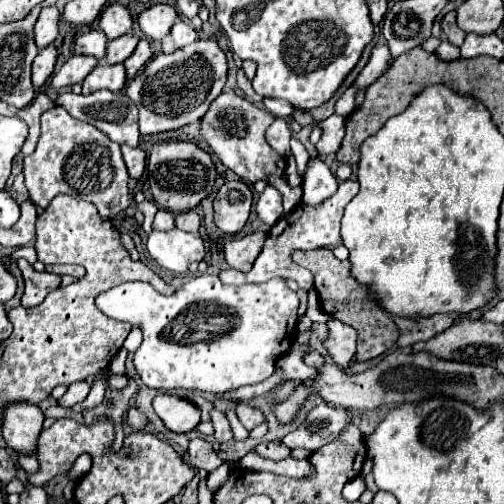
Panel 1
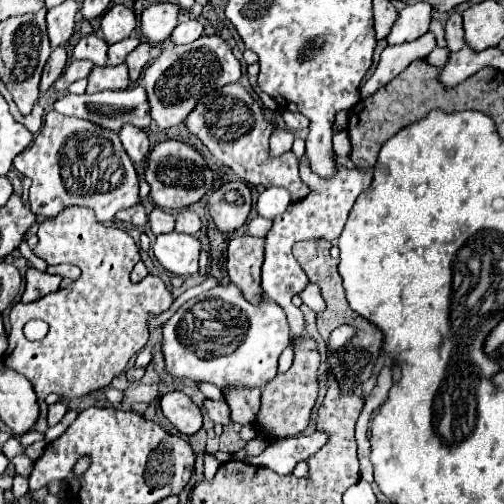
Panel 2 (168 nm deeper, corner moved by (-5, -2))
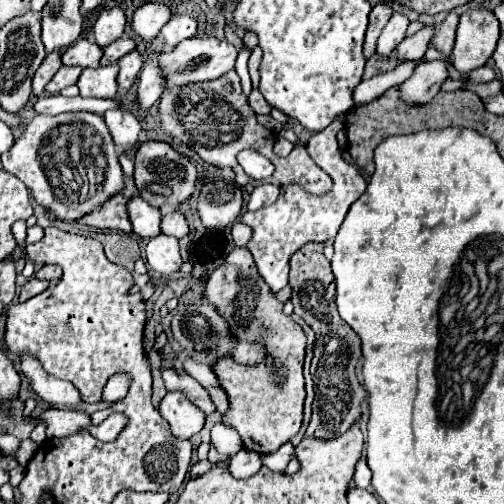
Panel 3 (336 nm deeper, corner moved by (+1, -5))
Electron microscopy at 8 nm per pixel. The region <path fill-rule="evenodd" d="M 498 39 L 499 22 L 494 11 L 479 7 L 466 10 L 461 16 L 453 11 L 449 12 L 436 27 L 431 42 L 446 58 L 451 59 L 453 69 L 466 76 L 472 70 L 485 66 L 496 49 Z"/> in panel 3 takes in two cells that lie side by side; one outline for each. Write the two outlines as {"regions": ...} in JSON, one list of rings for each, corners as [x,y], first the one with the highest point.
{"regions":[[[[481,7],[466,10],[466,12],[459,16],[456,41],[450,57],[453,65],[452,68],[457,72],[461,72],[463,76],[466,76],[472,70],[480,68],[480,66],[485,66],[486,61],[490,59],[496,49],[498,39],[499,22],[496,19],[494,11]]],[[[449,12],[444,21],[435,29],[431,42],[446,58],[450,58],[456,41],[456,29],[459,24],[459,16],[455,12]]]]}

